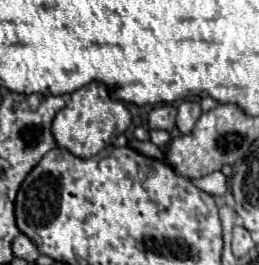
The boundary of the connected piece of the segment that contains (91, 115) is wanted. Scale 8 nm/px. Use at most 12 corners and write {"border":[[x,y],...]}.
{"border":[[91,82],[55,114],[55,144],[91,158],[131,124],[123,102]]}

